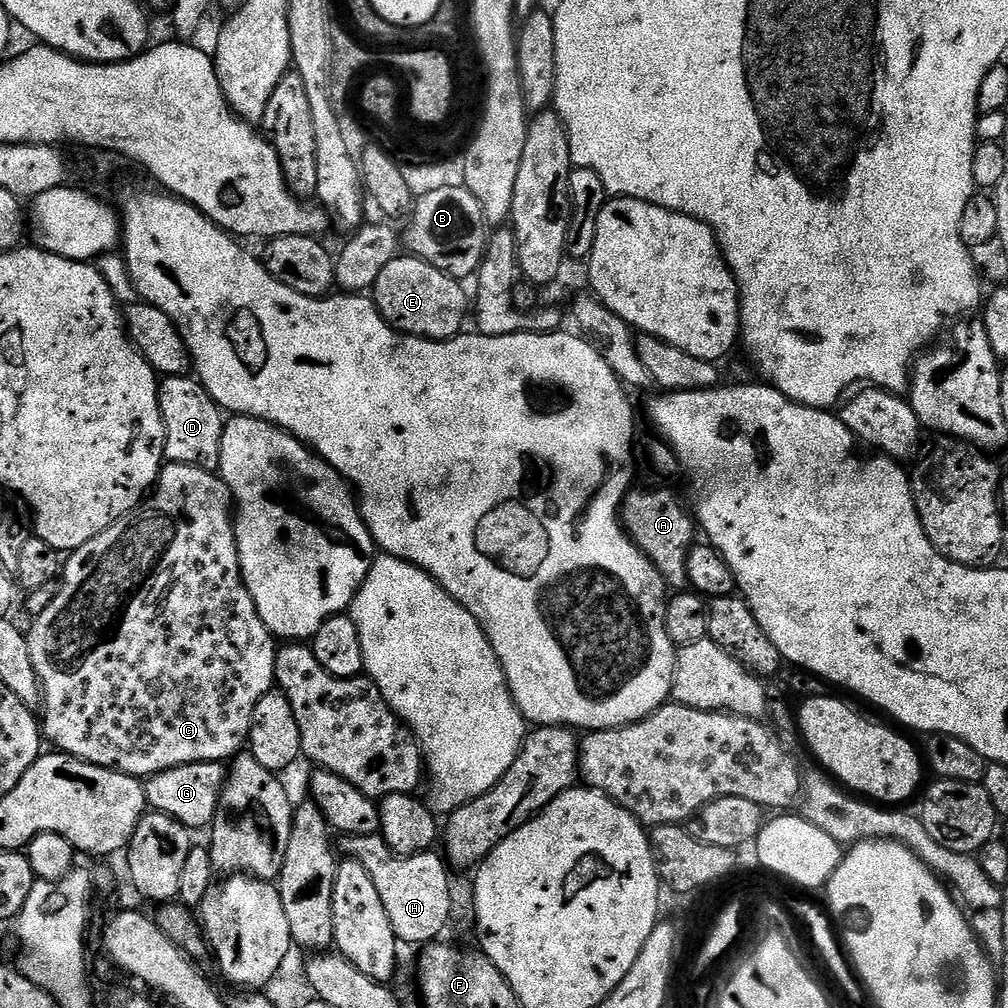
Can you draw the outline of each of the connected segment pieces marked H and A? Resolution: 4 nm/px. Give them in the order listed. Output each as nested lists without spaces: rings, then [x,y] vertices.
[[[379,834],[343,837],[338,848],[345,857],[362,862],[370,878],[374,878],[378,898],[382,898],[382,906],[386,906],[386,918],[390,918],[390,926],[401,945],[427,946],[443,937],[440,935],[447,930],[448,919],[452,916],[452,880],[448,877],[449,865],[439,851],[396,856]]]
[[[638,488],[629,491],[619,511],[624,531],[646,553],[650,562],[654,562],[669,589],[683,589],[688,582],[688,549],[698,536],[693,513],[687,507],[684,509],[679,498],[668,488]]]

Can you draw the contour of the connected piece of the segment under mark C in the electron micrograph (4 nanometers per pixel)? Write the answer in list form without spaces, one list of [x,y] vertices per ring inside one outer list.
[[[165,463],[160,469],[160,479],[154,491],[139,508],[133,508],[127,516],[102,530],[102,534],[90,538],[90,542],[63,561],[62,579],[54,594],[54,602],[50,602],[50,606],[46,606],[46,610],[42,610],[42,614],[31,623],[32,632],[27,633],[28,653],[36,678],[40,681],[43,739],[47,743],[49,740],[51,747],[65,756],[85,760],[94,766],[112,768],[127,776],[147,778],[194,762],[231,761],[243,749],[240,747],[248,744],[254,706],[258,706],[266,693],[273,691],[276,683],[278,644],[262,622],[254,606],[254,598],[250,598],[250,590],[246,590],[240,573],[232,494],[219,475],[206,468]]]

